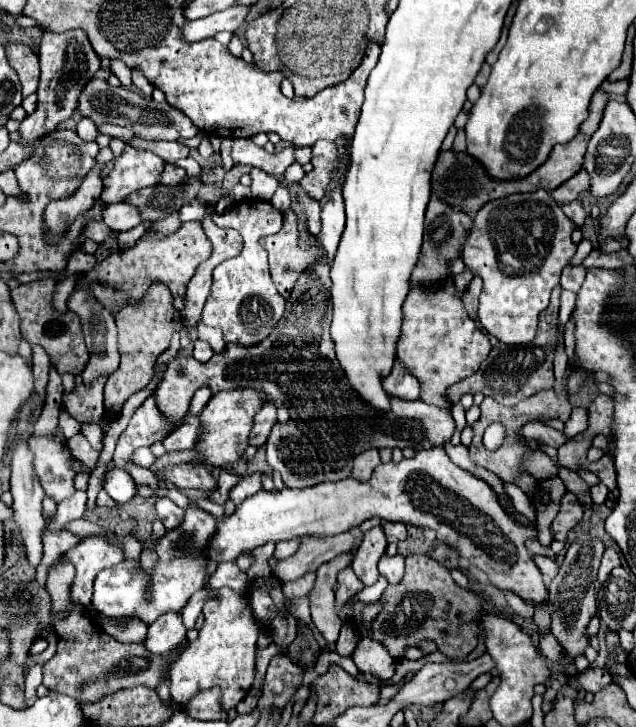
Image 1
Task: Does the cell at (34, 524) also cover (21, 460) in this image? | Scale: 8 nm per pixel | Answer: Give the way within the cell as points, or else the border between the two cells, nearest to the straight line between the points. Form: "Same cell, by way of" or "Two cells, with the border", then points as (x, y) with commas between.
Same cell, by way of (21, 505)

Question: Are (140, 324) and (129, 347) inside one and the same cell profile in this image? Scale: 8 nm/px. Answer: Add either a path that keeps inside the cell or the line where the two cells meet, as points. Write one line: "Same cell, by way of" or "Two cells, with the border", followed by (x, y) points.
Same cell, by way of (137, 337)

